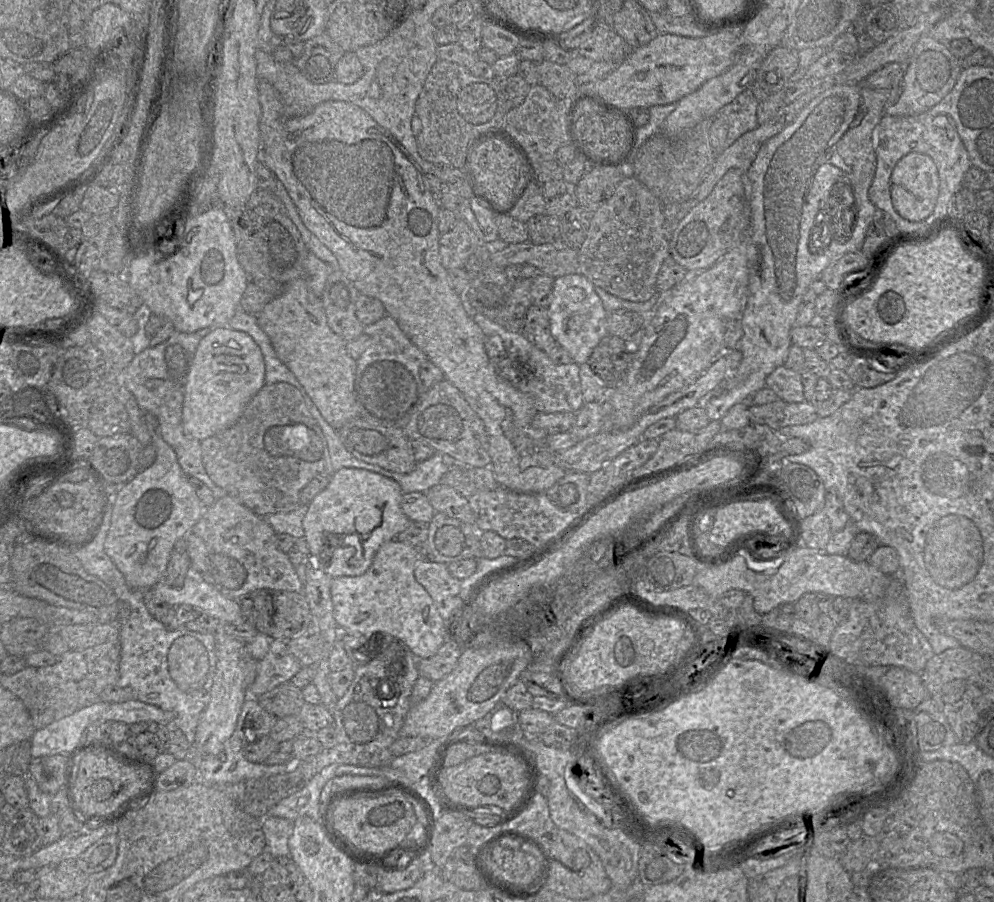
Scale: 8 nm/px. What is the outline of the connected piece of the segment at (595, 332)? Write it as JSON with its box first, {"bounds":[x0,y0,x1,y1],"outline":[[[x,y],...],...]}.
{"bounds":[547,273,607,365],"outline":[[[573,273],[554,279],[552,301],[547,307],[549,329],[557,342],[580,365],[587,362],[593,349],[607,333],[607,312],[595,285],[581,273]]]}

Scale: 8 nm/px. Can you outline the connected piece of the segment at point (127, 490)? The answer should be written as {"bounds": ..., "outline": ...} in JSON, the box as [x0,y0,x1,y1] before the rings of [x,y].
{"bounds":[104,412,205,590],"outline":[[[143,412],[143,421],[157,456],[149,468],[138,472],[116,494],[104,542],[105,553],[123,574],[127,584],[136,590],[151,589],[162,581],[174,544],[187,536],[205,510],[174,450],[162,439],[157,417]]]}

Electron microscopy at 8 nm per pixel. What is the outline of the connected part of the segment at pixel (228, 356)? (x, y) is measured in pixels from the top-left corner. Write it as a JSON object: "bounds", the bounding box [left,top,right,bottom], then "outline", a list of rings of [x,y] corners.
{"bounds":[183,327,265,441],"outline":[[[229,327],[215,328],[197,346],[184,383],[183,431],[203,441],[233,426],[258,391],[265,385],[265,363],[259,346],[247,333]]]}

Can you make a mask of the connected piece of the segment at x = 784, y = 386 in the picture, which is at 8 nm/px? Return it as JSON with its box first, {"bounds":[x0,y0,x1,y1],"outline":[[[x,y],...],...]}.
{"bounds":[766,365,805,403],"outline":[[[784,365],[777,367],[767,376],[766,387],[773,390],[785,403],[805,401],[801,374]]]}

